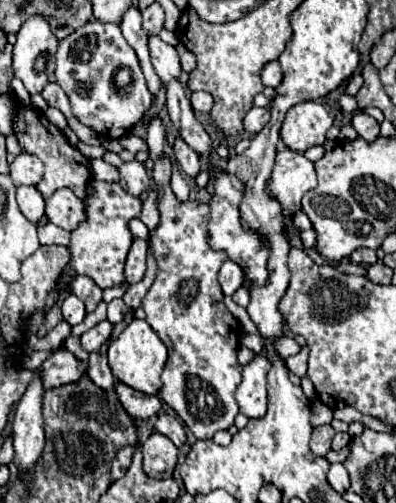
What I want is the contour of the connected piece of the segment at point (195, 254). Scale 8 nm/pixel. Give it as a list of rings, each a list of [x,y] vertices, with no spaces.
[[[163,153],[153,167],[153,179],[161,191],[161,223],[149,237],[159,271],[141,307],[147,313],[145,321],[169,349],[159,395],[175,409],[191,433],[203,441],[211,439],[217,431],[229,429],[239,413],[233,393],[241,383],[237,349],[241,345],[243,329],[223,303],[217,273],[225,263],[227,253],[215,251],[209,245],[209,205],[197,201],[179,203],[171,191],[169,177],[171,161]]]

